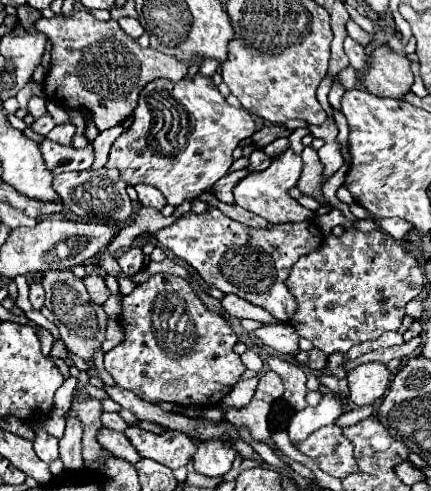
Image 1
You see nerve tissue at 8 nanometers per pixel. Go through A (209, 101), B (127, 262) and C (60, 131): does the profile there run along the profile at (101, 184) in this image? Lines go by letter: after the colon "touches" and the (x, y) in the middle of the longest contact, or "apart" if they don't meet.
A: touches (119, 173)
B: apart
C: apart

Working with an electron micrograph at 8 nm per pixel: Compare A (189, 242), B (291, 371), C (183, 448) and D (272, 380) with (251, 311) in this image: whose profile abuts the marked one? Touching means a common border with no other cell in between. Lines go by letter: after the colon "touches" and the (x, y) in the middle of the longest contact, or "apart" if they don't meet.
A: touches (254, 304)
B: apart
C: apart
D: apart

